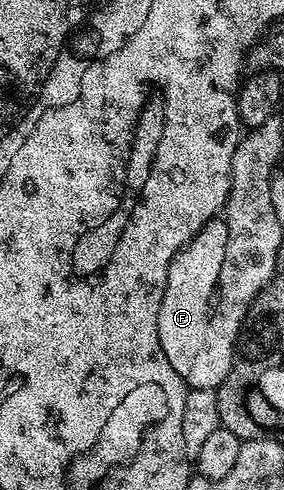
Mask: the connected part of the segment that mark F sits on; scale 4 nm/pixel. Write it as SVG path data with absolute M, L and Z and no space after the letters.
M224 219L209 221L173 258L166 272L157 316L158 346L175 373L187 377L206 335L207 319L216 293L219 271L228 246L228 226Z

